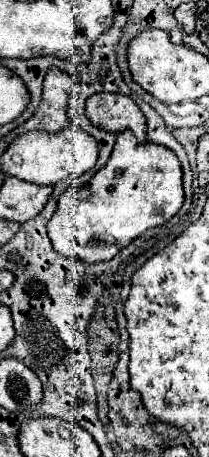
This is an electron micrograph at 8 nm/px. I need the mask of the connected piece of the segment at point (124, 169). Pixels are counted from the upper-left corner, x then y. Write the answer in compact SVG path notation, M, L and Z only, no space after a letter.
M125 130L117 136L107 166L87 186L69 188L59 198L57 212L47 222L53 250L89 264L115 258L143 232L165 224L179 212L183 206L181 176L181 164L171 150L153 142L139 146L135 136Z

